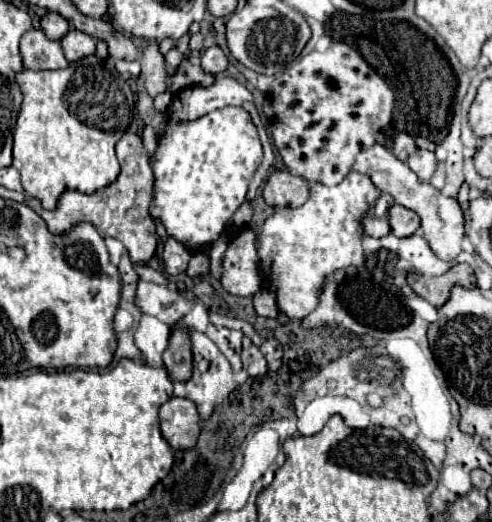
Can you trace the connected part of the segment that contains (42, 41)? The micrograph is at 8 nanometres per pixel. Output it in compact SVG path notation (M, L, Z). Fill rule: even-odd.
M27 31L21 37L21 55L25 69L65 69L69 61L59 41L51 41L43 31Z

